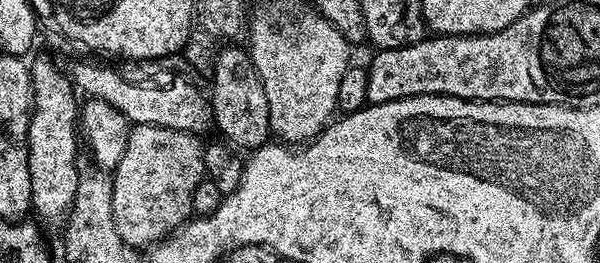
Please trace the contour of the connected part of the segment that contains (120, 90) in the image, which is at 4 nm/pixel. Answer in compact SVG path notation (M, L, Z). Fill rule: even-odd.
M81 66L71 74L71 82L82 95L98 98L118 110L138 126L158 126L183 130L187 134L201 136L205 129L214 125L213 108L208 97L201 95L197 86L189 82L169 82L166 86L148 86L145 82L128 82L121 74L105 66Z

